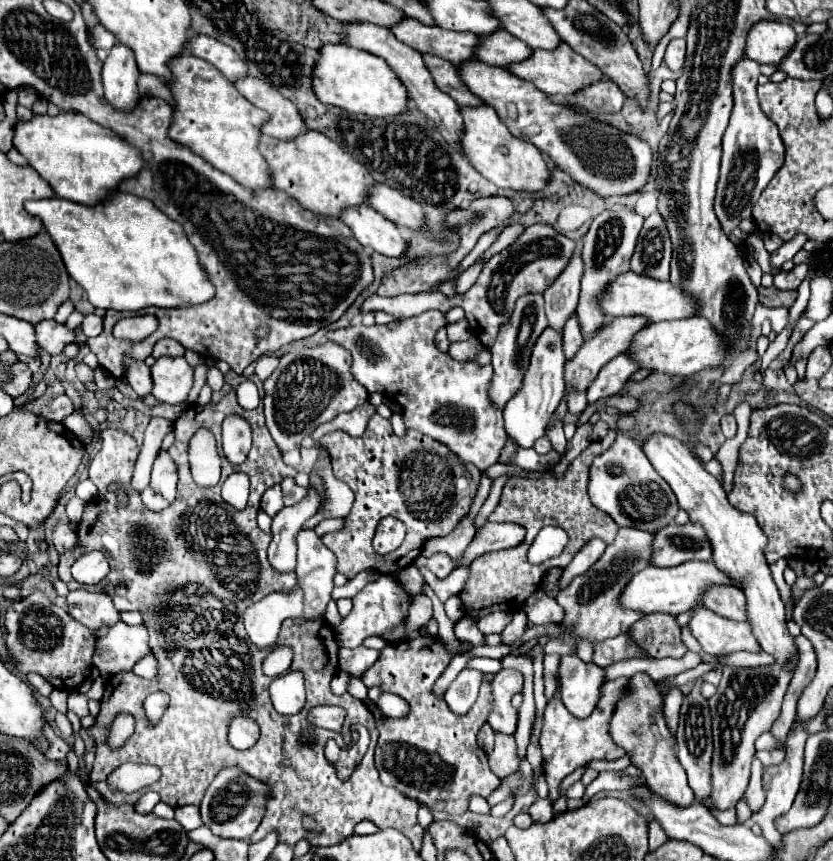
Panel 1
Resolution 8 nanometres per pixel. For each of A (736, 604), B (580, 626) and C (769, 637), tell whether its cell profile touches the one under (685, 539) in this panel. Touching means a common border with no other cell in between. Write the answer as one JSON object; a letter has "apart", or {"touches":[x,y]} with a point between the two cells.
{"A":"apart","B":{"touches":[650,548]},"C":{"touches":[706,536]}}

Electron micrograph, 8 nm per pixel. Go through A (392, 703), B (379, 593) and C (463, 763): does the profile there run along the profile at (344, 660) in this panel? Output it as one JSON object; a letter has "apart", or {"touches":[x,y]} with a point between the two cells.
{"A":"apart","B":{"touches":[350,648]},"C":{"touches":[370,665]}}

